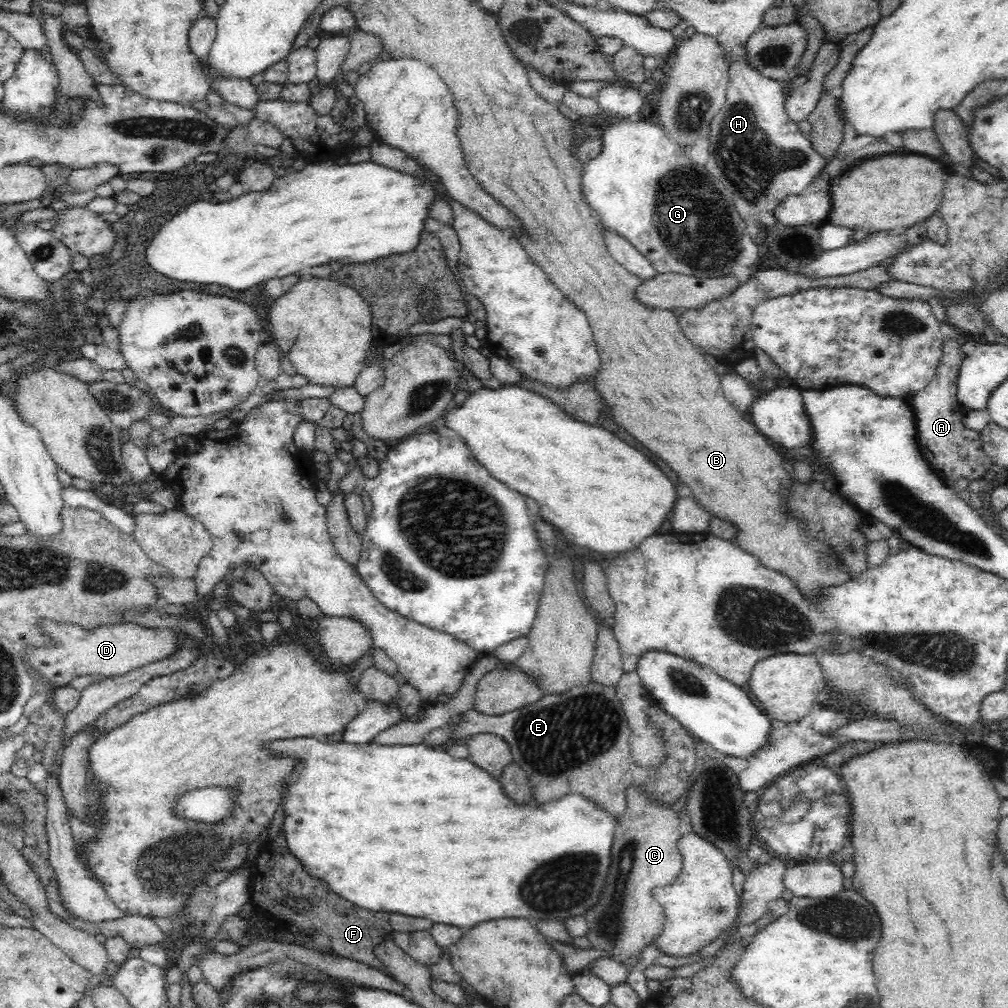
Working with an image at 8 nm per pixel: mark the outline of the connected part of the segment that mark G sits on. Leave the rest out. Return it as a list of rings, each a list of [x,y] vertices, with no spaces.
[[[642,117],[639,120],[618,120],[609,123],[602,128],[602,150],[594,158],[583,162],[584,171],[581,172],[581,195],[584,196],[585,203],[593,210],[593,214],[598,217],[602,225],[610,227],[615,234],[628,239],[628,242],[642,255],[649,260],[657,273],[678,273],[691,277],[702,278],[722,278],[734,274],[738,266],[751,267],[758,260],[757,248],[748,238],[746,224],[742,221],[735,208],[732,193],[729,189],[724,190],[720,181],[706,169],[705,165],[693,165],[690,157],[675,141],[665,135],[660,125],[645,121]]]

